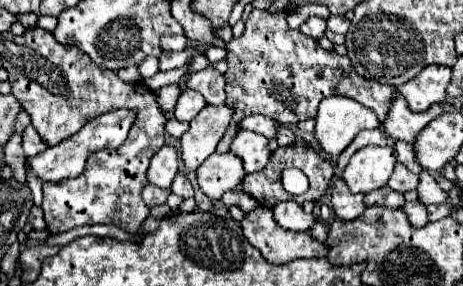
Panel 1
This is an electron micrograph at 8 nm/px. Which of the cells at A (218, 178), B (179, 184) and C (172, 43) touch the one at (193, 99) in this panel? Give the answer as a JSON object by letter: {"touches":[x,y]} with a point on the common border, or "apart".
{"A":"apart","B":"apart","C":"apart"}

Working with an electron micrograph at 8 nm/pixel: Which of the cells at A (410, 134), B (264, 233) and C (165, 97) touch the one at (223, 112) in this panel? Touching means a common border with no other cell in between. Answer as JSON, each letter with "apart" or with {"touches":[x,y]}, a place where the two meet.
{"A":"apart","B":"apart","C":"apart"}

